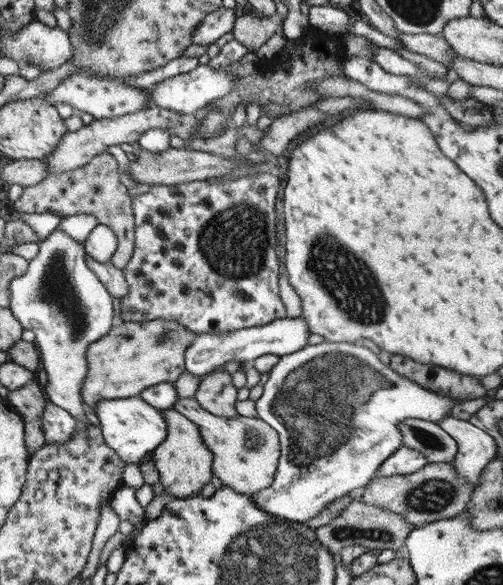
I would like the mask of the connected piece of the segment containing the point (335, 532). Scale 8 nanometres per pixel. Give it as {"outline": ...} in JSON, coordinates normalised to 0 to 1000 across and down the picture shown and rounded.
{"outline":[[[720,853],[700,855],[652,896],[626,904],[632,925],[652,937],[656,947],[672,945],[682,935],[710,932],[728,942],[753,944],[761,938],[789,940],[803,932],[813,911],[827,897],[811,894],[801,880],[779,877],[769,870],[755,870],[746,863],[732,863]]]}

